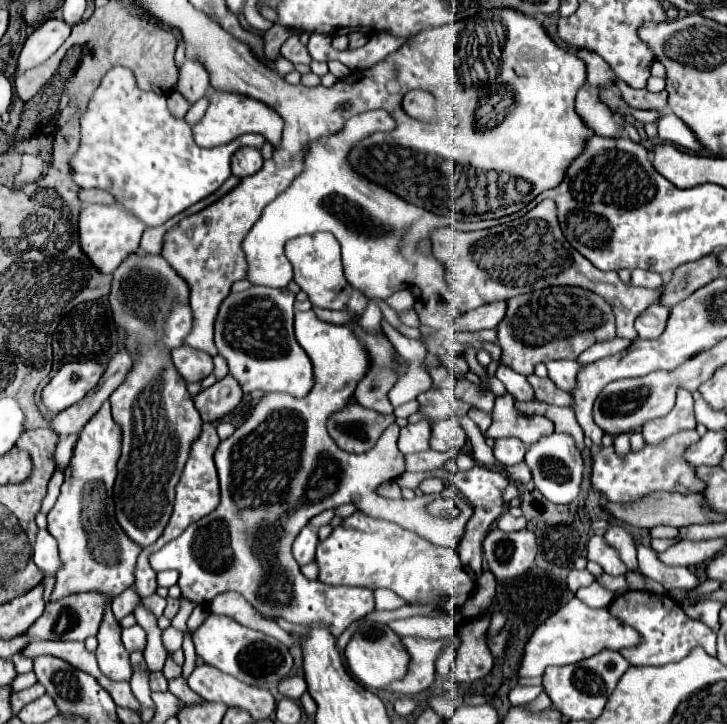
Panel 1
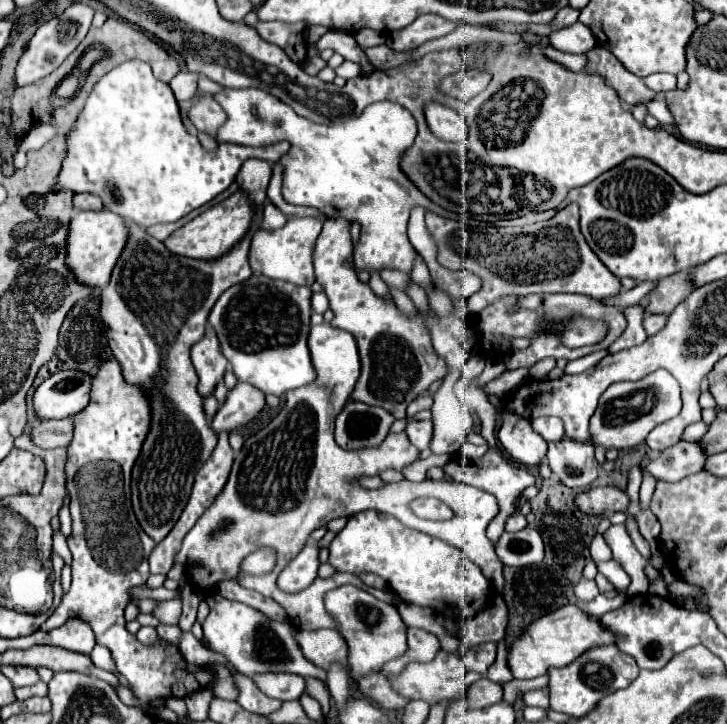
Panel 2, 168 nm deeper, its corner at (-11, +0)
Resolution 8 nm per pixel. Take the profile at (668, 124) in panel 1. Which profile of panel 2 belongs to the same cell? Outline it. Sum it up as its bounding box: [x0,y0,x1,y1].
[646,96,674,124]

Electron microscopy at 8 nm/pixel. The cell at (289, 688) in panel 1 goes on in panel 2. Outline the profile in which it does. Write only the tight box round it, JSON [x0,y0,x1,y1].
[252,674,304,700]

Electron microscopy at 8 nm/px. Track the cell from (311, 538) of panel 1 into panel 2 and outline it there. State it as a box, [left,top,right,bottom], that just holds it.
[278,542,320,592]

